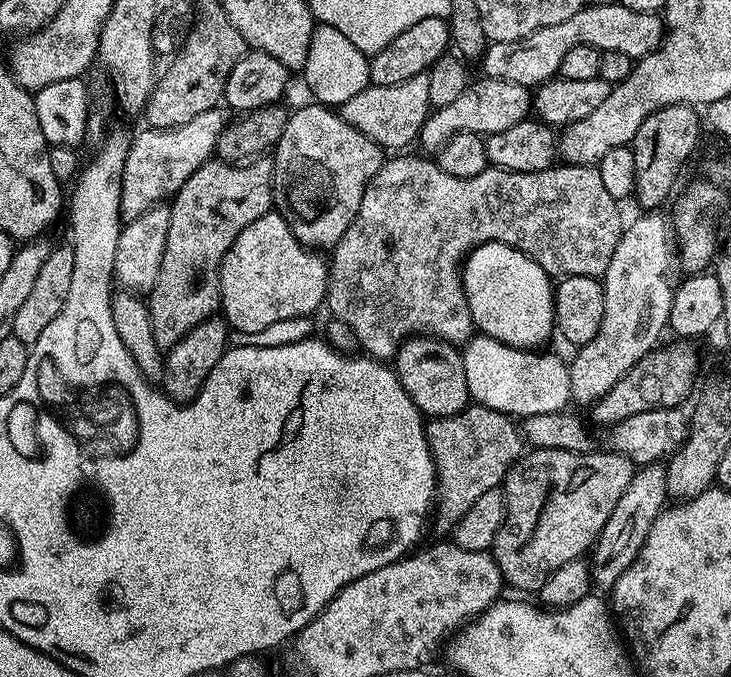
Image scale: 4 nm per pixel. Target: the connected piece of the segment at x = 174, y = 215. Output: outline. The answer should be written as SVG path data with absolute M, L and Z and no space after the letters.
M257 158L242 164L228 164L225 160L208 160L179 188L170 200L170 230L166 230L166 250L162 250L162 266L158 266L158 278L147 293L150 320L154 322L154 338L158 338L161 350L167 350L178 342L194 326L217 315L220 308L220 267L238 234L273 211L272 203L272 161Z

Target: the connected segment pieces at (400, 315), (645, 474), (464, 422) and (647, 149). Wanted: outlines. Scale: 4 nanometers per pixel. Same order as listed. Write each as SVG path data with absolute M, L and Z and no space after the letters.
M396 154L393 158L385 159L384 165L374 174L372 181L366 186L366 194L362 194L362 206L358 206L358 214L354 214L354 222L350 222L350 230L342 234L335 248L330 252L328 265L328 294L326 308L333 312L339 323L347 326L356 336L357 345L374 360L388 362L396 355L400 345L409 336L434 336L437 340L445 340L447 344L463 346L474 335L474 325L470 306L464 293L464 278L462 265L468 255L478 246L494 242L502 242L514 246L518 250L529 254L539 254L546 261L546 267L553 277L566 276L594 276L603 277L606 266L610 266L610 258L614 258L614 250L620 241L622 223L620 224L621 205L606 190L602 182L602 174L599 167L587 164L565 164L553 166L537 172L515 172L509 168L497 168L490 166L482 170L482 174L474 174L474 178L454 178L454 174L446 174L446 170L438 167L435 159L419 160L416 156L404 156L408 154Z
M663 463L645 464L637 467L630 478L630 486L626 486L626 494L618 498L618 506L610 510L610 518L606 518L606 526L602 526L600 536L596 539L590 552L592 582L597 589L610 590L618 578L622 578L622 570L638 558L646 538L650 534L650 526L654 526L654 518L664 511L668 500L666 490L667 467Z
M475 402L469 403L467 408L453 416L438 416L429 419L424 425L424 433L428 439L428 449L432 451L432 460L436 463L436 474L438 477L438 512L440 517L436 524L444 531L451 533L456 523L486 494L486 490L494 490L503 485L504 479L508 477L509 470L516 465L526 448L526 440L522 435L522 428L513 417L498 410L488 409L484 405Z
M668 104L664 108L660 108L657 112L651 112L642 122L642 126L638 130L638 134L632 139L630 145L634 154L634 162L636 163L636 191L634 200L641 204L641 209L656 210L668 200L668 195L672 192L672 187L676 184L676 175L680 172L680 164L684 164L692 156L692 151L696 148L696 143L700 140L700 120L702 124L702 116L700 116L695 107L690 104Z

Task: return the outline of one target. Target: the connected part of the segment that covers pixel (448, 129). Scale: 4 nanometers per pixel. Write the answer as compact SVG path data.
M480 78L480 81L469 83L466 90L450 106L435 109L428 120L420 128L419 147L424 147L425 153L434 154L456 132L478 132L491 134L498 130L506 130L514 126L514 122L522 122L530 116L530 92L523 84Z

